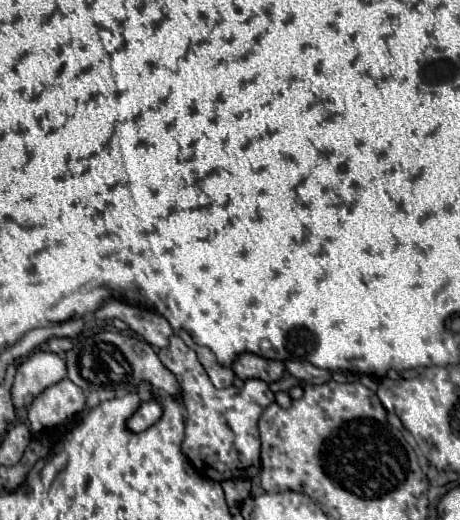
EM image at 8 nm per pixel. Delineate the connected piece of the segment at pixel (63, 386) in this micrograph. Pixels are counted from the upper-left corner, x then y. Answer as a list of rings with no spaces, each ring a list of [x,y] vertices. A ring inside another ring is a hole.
[[[62,380],[50,388],[46,388],[30,406],[28,420],[32,432],[42,432],[44,428],[54,428],[64,424],[72,416],[84,410],[86,398],[82,388],[78,388],[72,380]]]

